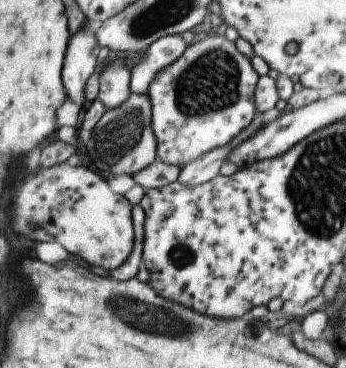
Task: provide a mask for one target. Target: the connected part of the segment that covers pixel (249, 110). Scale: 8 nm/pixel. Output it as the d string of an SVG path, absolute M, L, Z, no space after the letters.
M205 34L198 42L186 46L185 50L183 50L171 64L165 65L157 74L155 74L146 90L150 102L150 127L156 140L156 158L168 165L183 166L192 160L198 159L200 156L203 156L206 152L217 147L222 147L230 140L233 140L235 136L250 125L250 122L256 114L253 93L258 78L259 75L250 65L250 60L245 58L245 56L236 49L236 46L223 35Z

